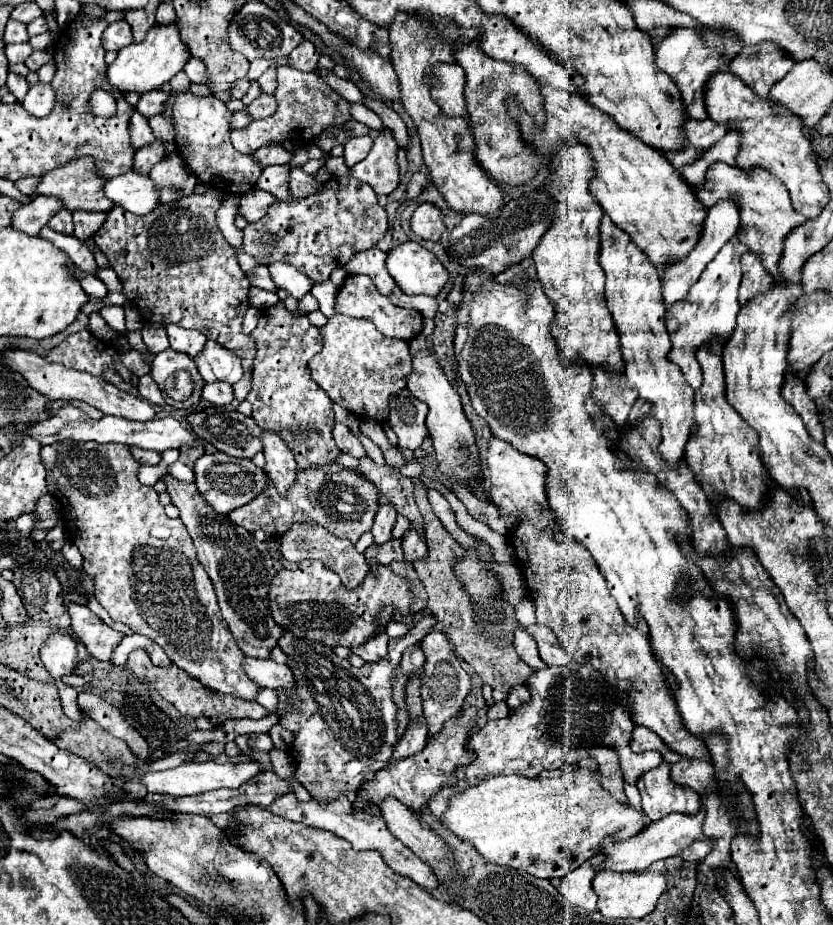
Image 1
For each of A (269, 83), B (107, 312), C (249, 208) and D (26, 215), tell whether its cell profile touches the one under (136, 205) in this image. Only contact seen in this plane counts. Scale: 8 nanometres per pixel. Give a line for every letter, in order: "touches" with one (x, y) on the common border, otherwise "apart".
A: apart
B: apart
C: apart
D: apart

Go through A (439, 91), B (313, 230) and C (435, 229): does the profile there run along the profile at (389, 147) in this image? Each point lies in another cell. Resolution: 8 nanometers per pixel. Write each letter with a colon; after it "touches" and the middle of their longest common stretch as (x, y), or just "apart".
A: apart
B: touches (365, 183)
C: apart

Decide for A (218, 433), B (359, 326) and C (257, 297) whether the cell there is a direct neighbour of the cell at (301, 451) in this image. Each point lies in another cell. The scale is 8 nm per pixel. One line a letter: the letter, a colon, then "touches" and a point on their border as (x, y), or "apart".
A: touches (256, 422)
B: touches (310, 373)
C: touches (270, 306)

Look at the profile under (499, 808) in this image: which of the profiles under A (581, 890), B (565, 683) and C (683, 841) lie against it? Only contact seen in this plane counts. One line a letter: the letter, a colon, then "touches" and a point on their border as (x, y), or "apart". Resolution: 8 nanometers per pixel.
A: touches (577, 866)
B: touches (482, 781)
C: touches (621, 840)

